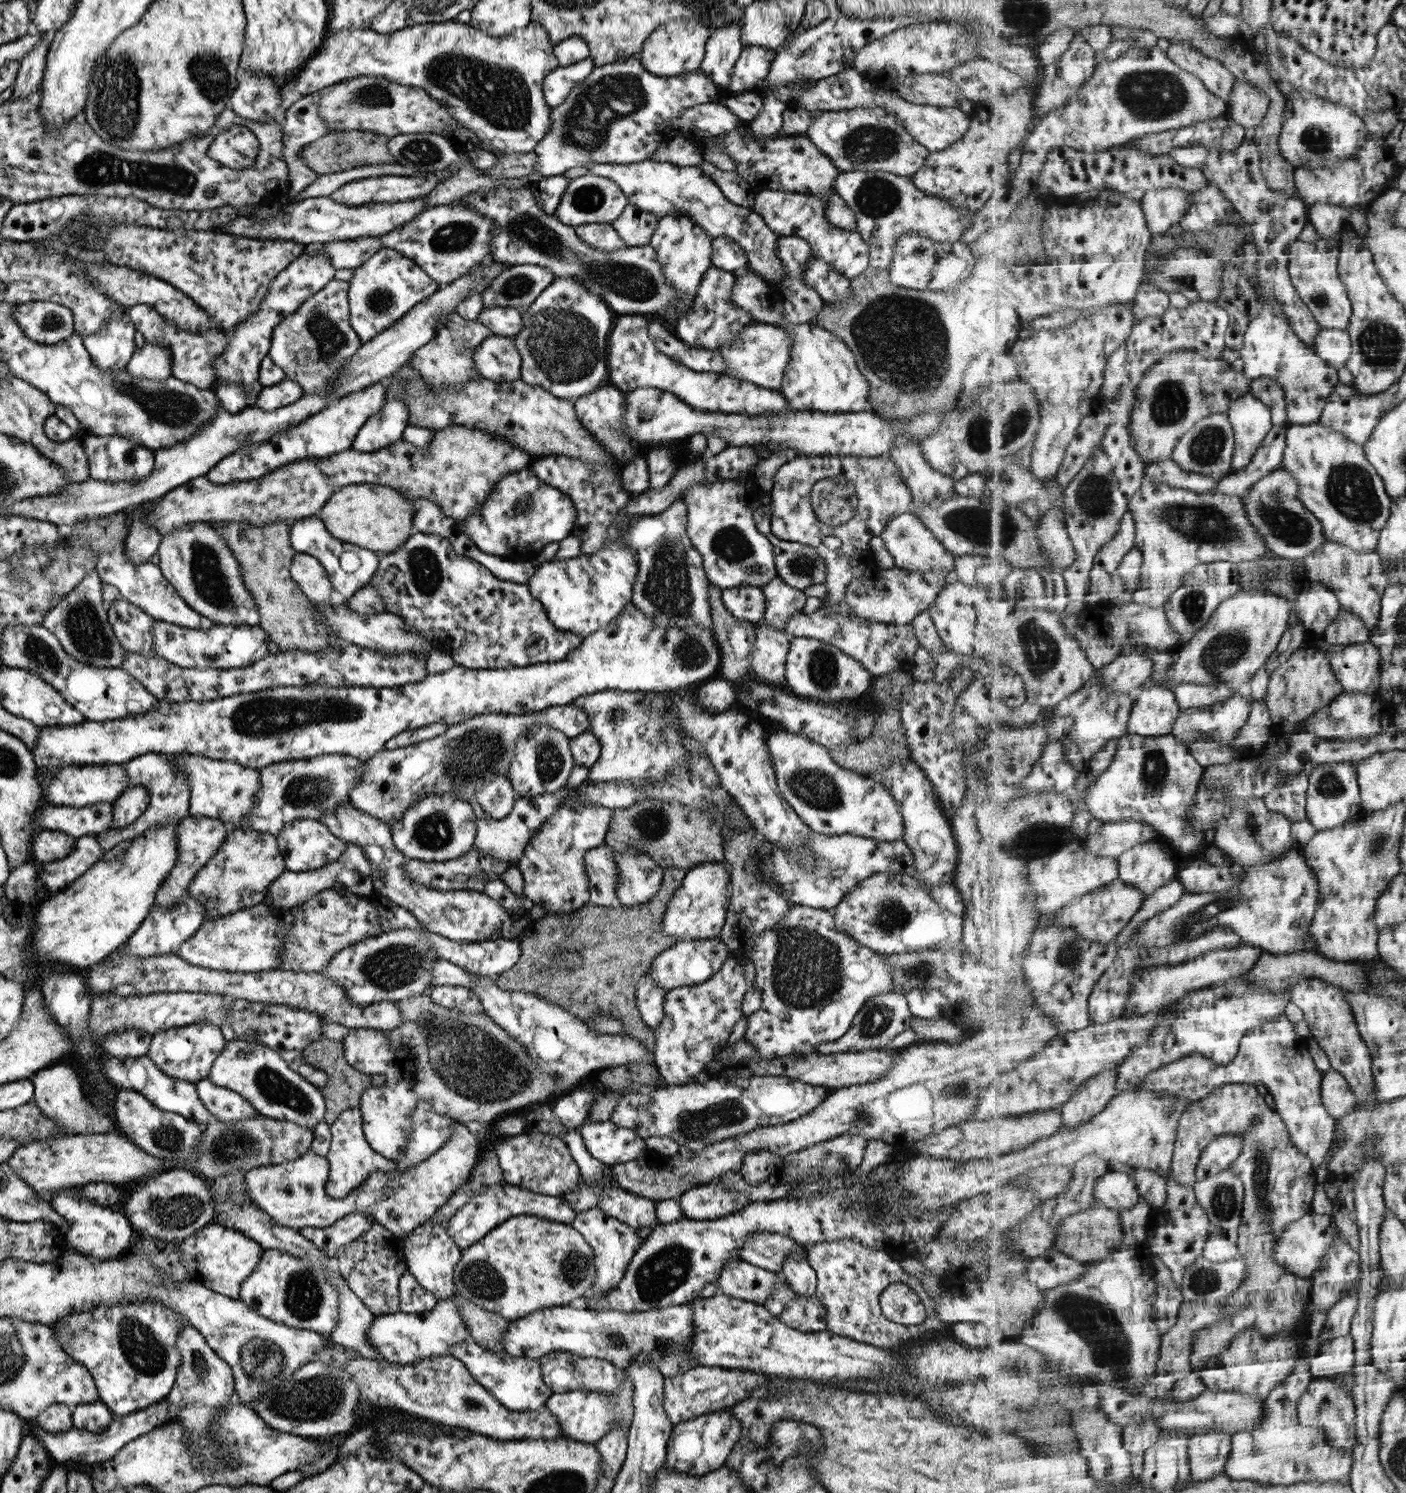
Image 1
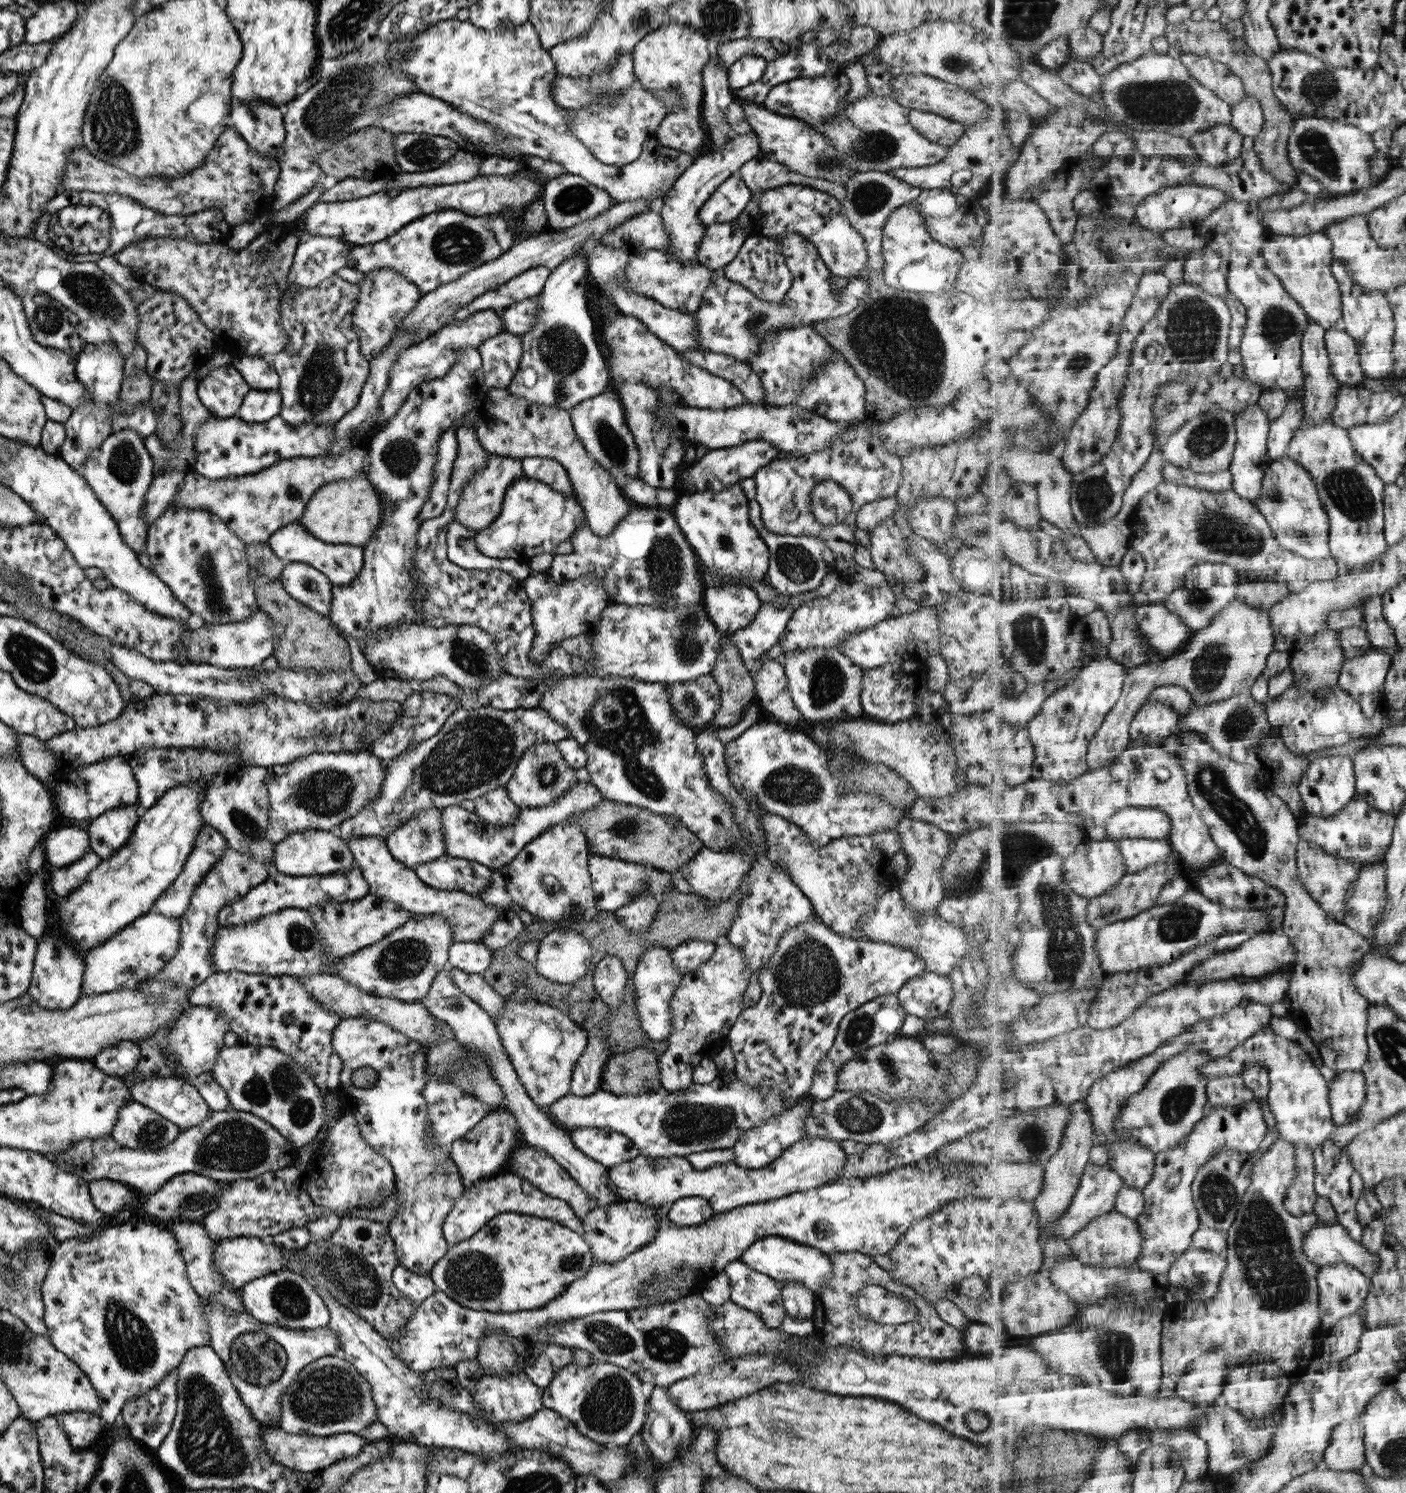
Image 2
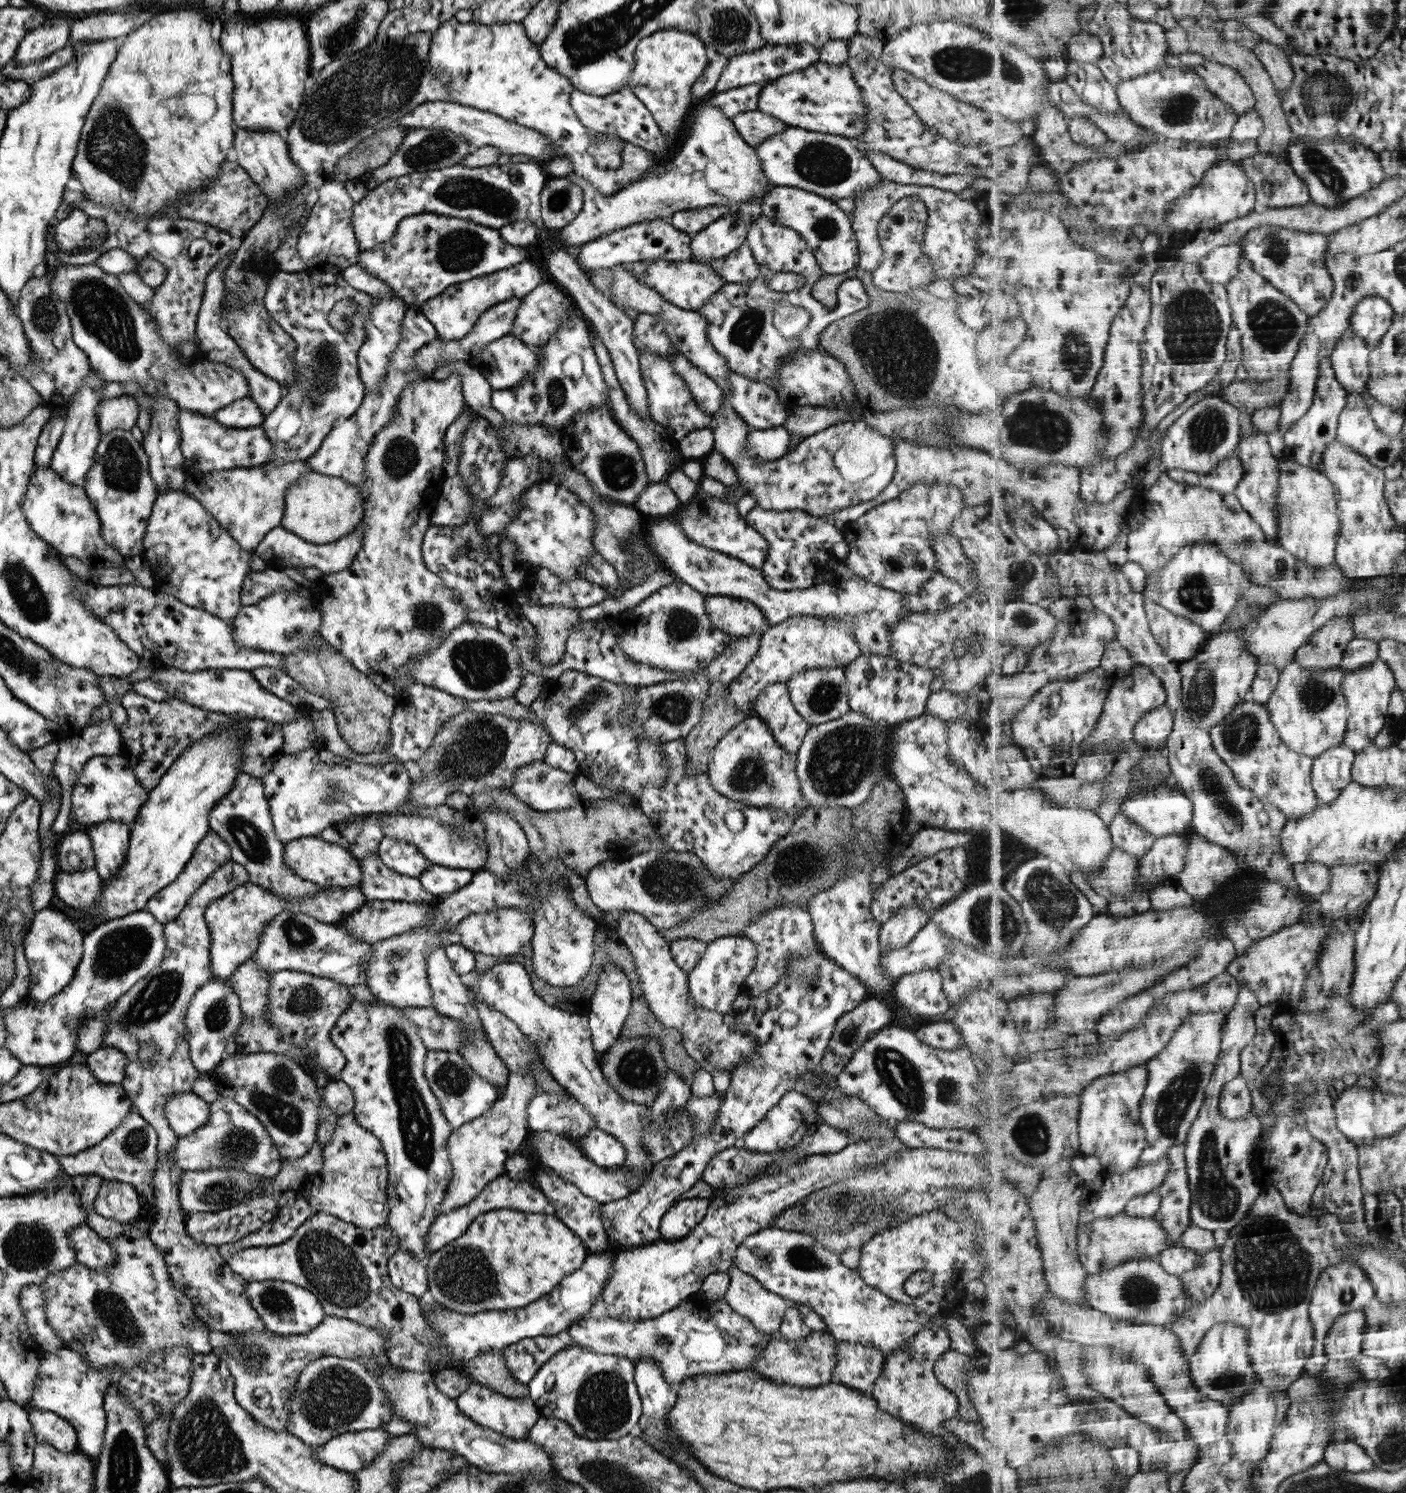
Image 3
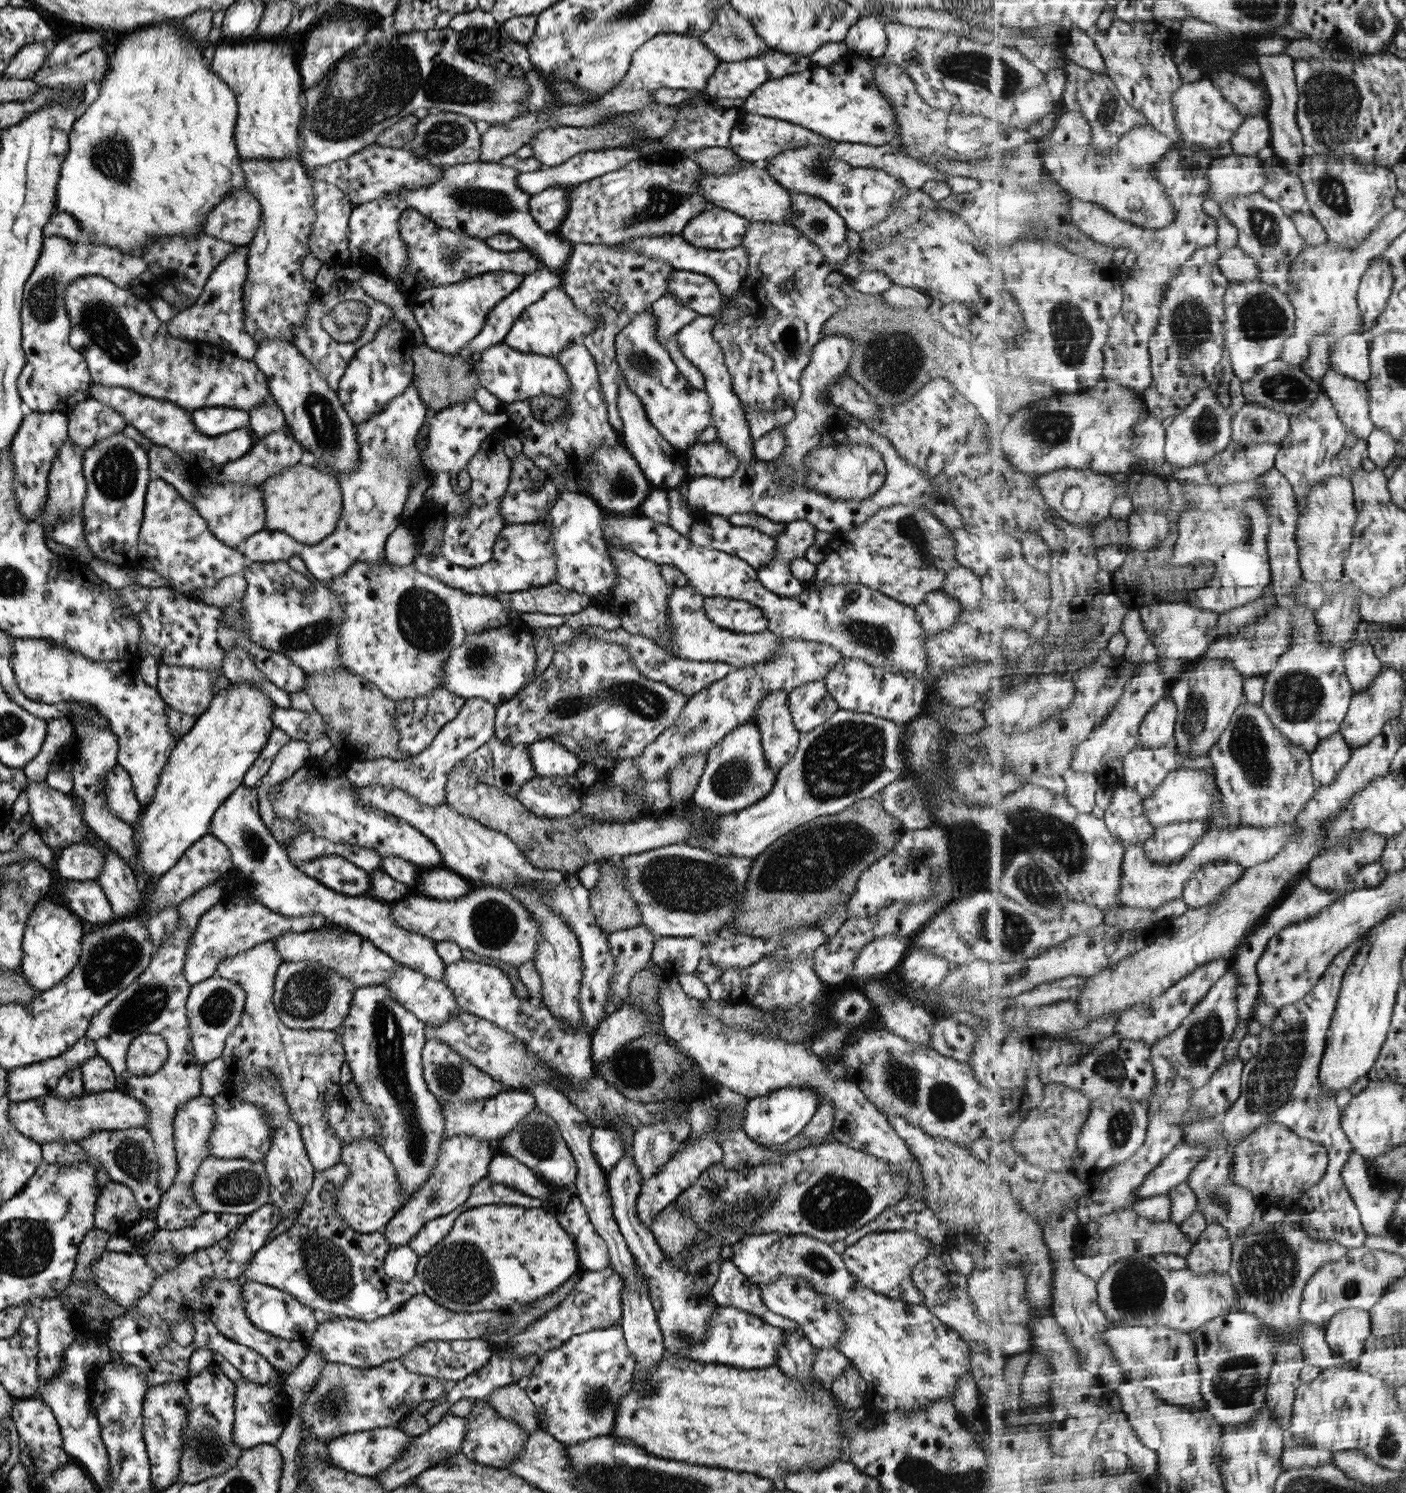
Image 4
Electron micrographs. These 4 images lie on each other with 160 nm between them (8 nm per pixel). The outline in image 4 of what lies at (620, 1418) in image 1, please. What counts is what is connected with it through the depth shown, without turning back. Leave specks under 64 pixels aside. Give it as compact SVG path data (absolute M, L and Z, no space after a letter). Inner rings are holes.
M620 1324L603 1330L575 1334L559 1348L542 1354L535 1373L529 1375L523 1389L537 1413L538 1429L545 1431L563 1445L577 1444L594 1437L604 1437L613 1430L616 1402L630 1389L630 1378L636 1371L635 1362L626 1348Z

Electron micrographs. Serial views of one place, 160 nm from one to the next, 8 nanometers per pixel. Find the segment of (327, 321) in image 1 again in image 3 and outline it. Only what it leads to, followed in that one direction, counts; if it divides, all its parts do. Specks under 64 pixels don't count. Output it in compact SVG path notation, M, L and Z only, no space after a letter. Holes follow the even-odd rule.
M304 269L293 273L277 271L267 280L262 305L270 314L273 322L295 342L295 352L291 356L291 362L295 368L295 385L283 391L277 407L265 416L260 424L267 435L268 442L274 446L272 450L275 450L271 453L269 465L278 466L281 463L305 461L317 450L322 439L330 431L334 420L351 416L364 398L365 389L357 376L356 358L358 349L366 340L365 321L367 321L368 309L372 306L372 298L368 294L351 288L340 273L329 274L329 284L327 284L315 273ZM341 299L351 299L357 305L356 313L351 320L351 328L345 333L329 327L326 319L329 309Z

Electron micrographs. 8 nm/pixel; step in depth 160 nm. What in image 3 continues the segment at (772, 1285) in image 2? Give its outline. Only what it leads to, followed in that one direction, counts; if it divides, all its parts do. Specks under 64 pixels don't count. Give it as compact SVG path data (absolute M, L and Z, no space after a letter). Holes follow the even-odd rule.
M733 1265L729 1266L726 1273L729 1284L723 1294L723 1302L733 1312L747 1318L759 1332L778 1332L787 1302L777 1294L767 1291L750 1274L741 1272Z

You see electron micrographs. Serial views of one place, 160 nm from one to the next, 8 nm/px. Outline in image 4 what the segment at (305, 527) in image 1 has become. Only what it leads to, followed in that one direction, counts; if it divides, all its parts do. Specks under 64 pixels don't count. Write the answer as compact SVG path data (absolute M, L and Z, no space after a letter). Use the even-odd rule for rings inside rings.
M410 384L399 397L393 398L383 409L361 424L354 425L355 442L358 446L357 466L351 473L333 473L323 465L321 471L326 471L337 477L341 491L340 515L336 520L333 532L322 538L317 544L304 545L295 542L290 536L275 530L259 529L259 532L251 534L243 542L242 555L248 562L274 563L287 561L290 556L299 556L305 568L318 581L333 580L341 576L354 562L380 562L384 558L384 542L387 535L398 525L397 516L400 514L403 503L406 500L408 486L410 486L411 469L417 463L415 460L416 434L420 430L423 419L429 411L417 397L417 389Z

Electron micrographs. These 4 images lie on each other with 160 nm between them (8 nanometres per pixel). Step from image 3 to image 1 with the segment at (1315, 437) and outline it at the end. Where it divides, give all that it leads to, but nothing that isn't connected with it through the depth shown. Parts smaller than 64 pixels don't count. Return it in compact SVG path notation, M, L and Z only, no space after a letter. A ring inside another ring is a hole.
M1244 137L1243 142L1237 150L1213 150L1205 146L1185 147L1173 149L1170 155L1190 171L1203 171L1210 184L1217 185L1234 204L1236 212L1239 212L1248 224L1251 236L1260 250L1258 277L1261 302L1275 299L1281 303L1295 334L1315 352L1315 341L1322 327L1318 324L1310 306L1296 291L1288 269L1290 261L1288 246L1298 240L1300 232L1309 220L1309 205L1299 192L1288 197L1284 192L1269 188L1267 179L1262 173L1259 147L1253 140Z

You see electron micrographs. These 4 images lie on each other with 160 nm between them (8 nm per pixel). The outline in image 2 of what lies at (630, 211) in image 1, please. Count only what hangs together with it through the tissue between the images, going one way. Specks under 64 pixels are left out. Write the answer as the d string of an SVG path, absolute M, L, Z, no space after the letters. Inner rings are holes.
M646 210L641 214L636 214L631 218L625 218L621 224L614 226L605 234L600 236L600 244L609 248L622 248L629 255L638 254L642 250L653 249L664 251L668 250L668 236L663 228L663 223L660 214L656 214L651 210Z

